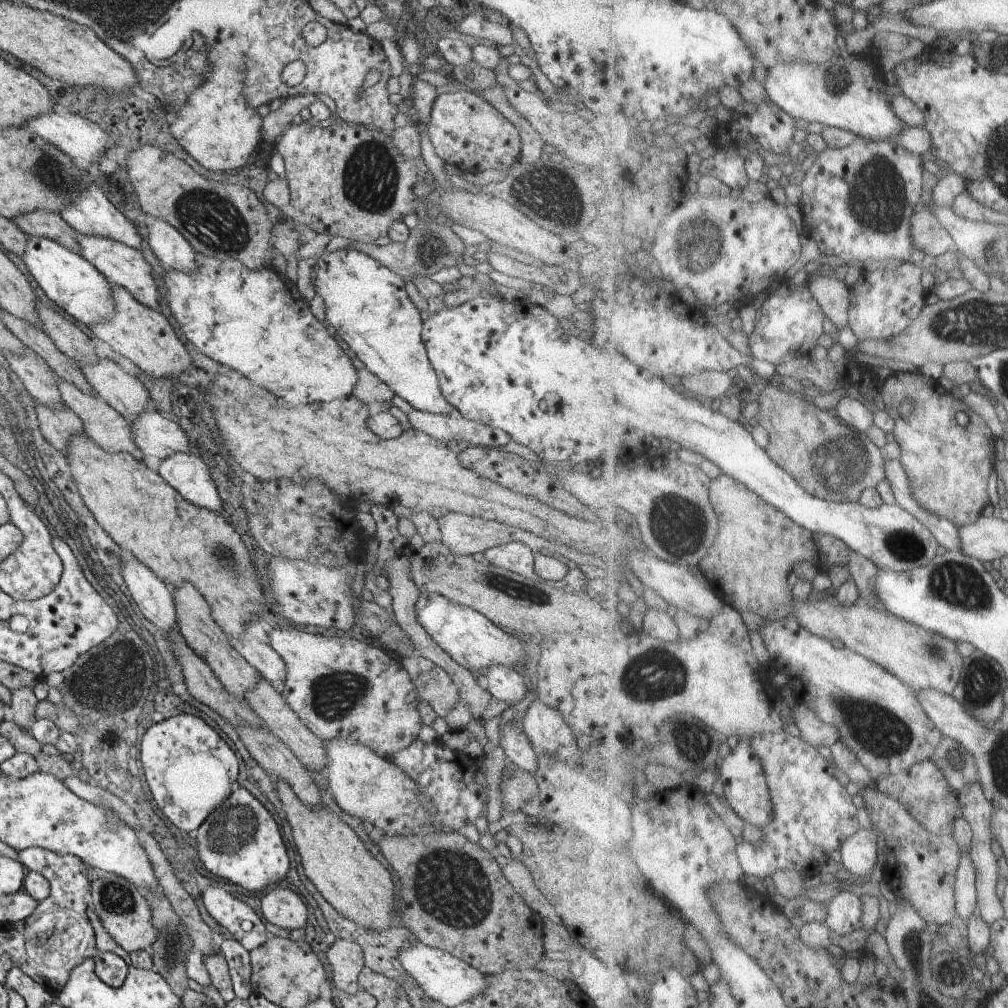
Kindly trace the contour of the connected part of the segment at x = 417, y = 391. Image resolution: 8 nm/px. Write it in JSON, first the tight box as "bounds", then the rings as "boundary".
{"bounds":[314,249,458,415],"boundary":[[[342,249],[323,253],[314,265],[316,273],[314,288],[325,304],[325,323],[350,346],[350,354],[358,357],[366,369],[377,376],[394,394],[406,400],[417,411],[435,415],[458,415],[456,408],[444,400],[436,372],[428,360],[424,341],[421,337],[423,321],[426,318],[406,293],[406,280],[382,266],[377,260],[356,249]]]}

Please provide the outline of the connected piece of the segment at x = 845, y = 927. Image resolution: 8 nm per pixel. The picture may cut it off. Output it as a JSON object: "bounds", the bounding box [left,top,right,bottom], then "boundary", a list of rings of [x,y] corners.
{"bounds":[827,891,865,935],"boundary":[[[846,891],[828,903],[831,915],[827,922],[833,930],[846,935],[863,928],[863,916],[865,915],[863,896]]]}

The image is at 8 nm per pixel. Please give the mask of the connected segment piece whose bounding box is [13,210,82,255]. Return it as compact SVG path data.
M35 210L13 220L27 236L40 236L58 242L68 250L81 255L78 233L57 212Z

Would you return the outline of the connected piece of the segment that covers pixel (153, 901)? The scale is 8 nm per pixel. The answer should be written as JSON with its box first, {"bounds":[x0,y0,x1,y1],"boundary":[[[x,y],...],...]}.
{"bounds":[143,890,193,997],"boundary":[[[150,890],[143,892],[143,897],[148,901],[148,906],[150,906],[150,914],[152,914],[152,924],[156,928],[156,942],[152,944],[152,950],[154,951],[153,965],[160,973],[167,983],[174,986],[174,990],[177,992],[179,997],[187,989],[188,980],[186,975],[186,960],[188,960],[188,952],[193,947],[193,942],[188,934],[188,928],[184,926],[184,922],[178,918],[178,914],[174,914],[170,902],[166,894],[160,894],[159,892],[150,892]]]}

